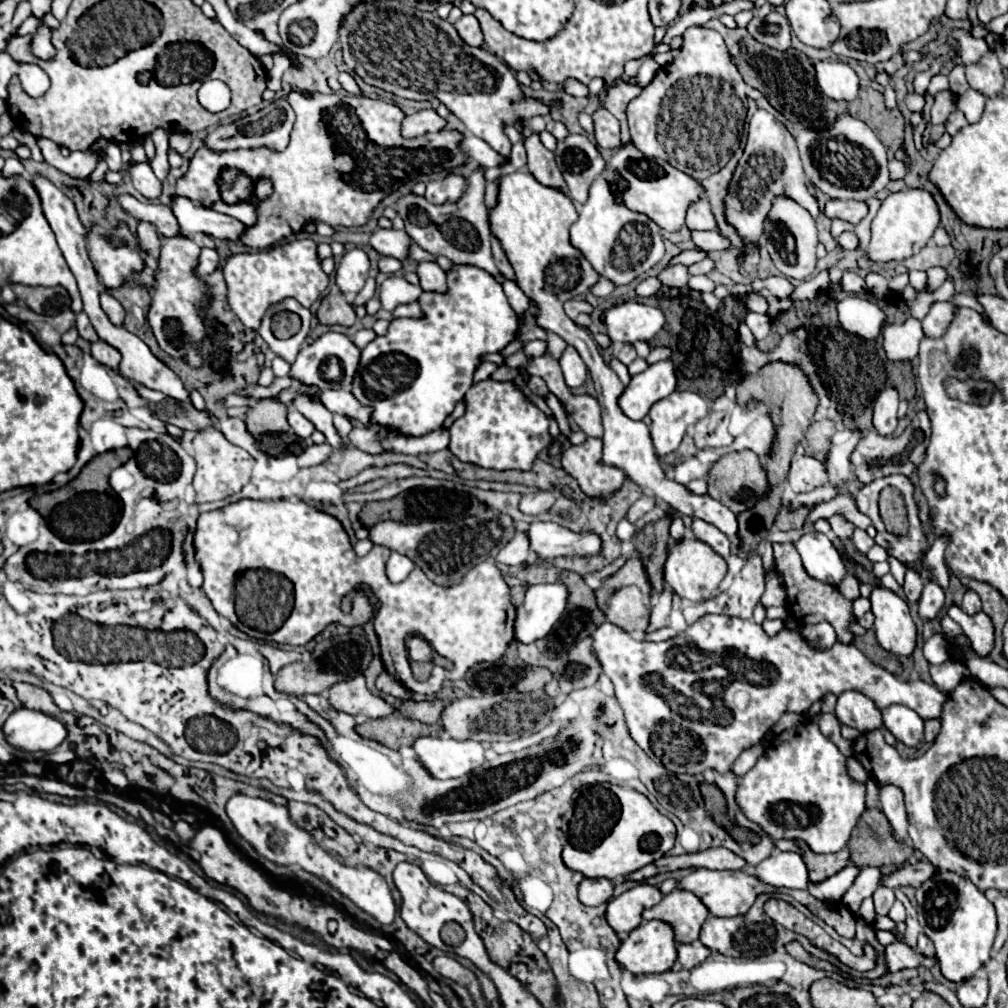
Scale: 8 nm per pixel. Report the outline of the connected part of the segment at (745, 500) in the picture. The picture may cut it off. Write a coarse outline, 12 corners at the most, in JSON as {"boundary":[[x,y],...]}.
{"boundary":[[748,449],[720,457],[708,495],[736,515],[770,491],[768,473]]}

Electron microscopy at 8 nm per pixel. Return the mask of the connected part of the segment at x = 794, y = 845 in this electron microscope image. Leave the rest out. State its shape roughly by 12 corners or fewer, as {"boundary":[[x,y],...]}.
{"boundary":[[776,841],[782,851],[800,853],[810,881],[836,875],[850,865],[846,849],[818,855],[806,843]]}

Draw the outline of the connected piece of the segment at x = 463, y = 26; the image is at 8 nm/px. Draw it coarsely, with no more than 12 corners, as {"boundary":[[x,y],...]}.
{"boundary":[[474,15],[454,23],[458,35],[470,47],[482,47],[480,23]]}

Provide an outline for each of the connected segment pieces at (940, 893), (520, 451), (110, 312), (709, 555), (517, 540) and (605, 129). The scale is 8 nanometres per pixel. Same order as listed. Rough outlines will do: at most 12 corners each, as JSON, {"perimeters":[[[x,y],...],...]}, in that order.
{"perimeters":[[[938,869],[916,889],[942,975],[988,959],[996,909],[970,879]],[[474,383],[448,449],[528,471],[548,417],[512,383]],[[100,293],[100,303],[114,325],[124,323],[124,307],[110,293]],[[706,543],[670,547],[664,565],[674,593],[700,603],[728,573]],[[518,529],[514,539],[496,555],[504,565],[526,563],[528,537]],[[606,109],[592,113],[594,137],[604,149],[620,147],[620,123]]]}

